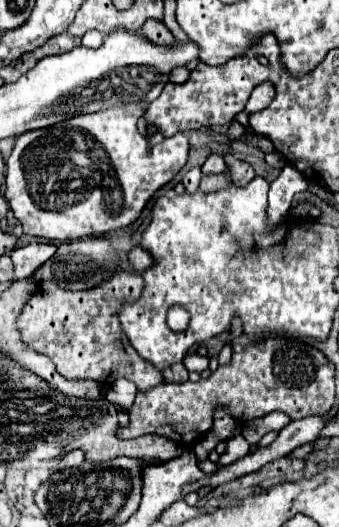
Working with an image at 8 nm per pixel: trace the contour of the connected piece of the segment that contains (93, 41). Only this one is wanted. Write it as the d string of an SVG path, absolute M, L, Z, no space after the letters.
M92 30L84 34L81 44L88 48L98 48L103 44L103 42L104 34L99 31Z

